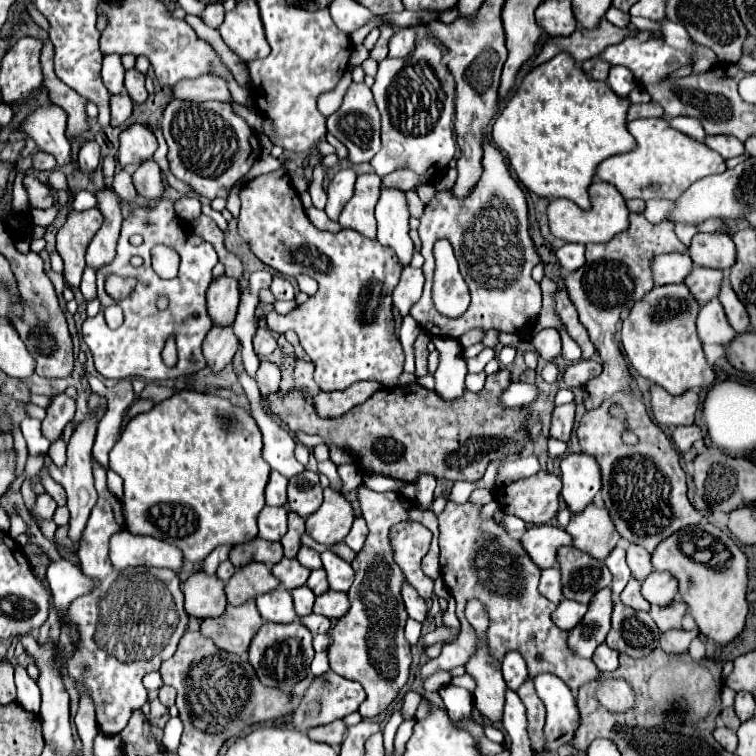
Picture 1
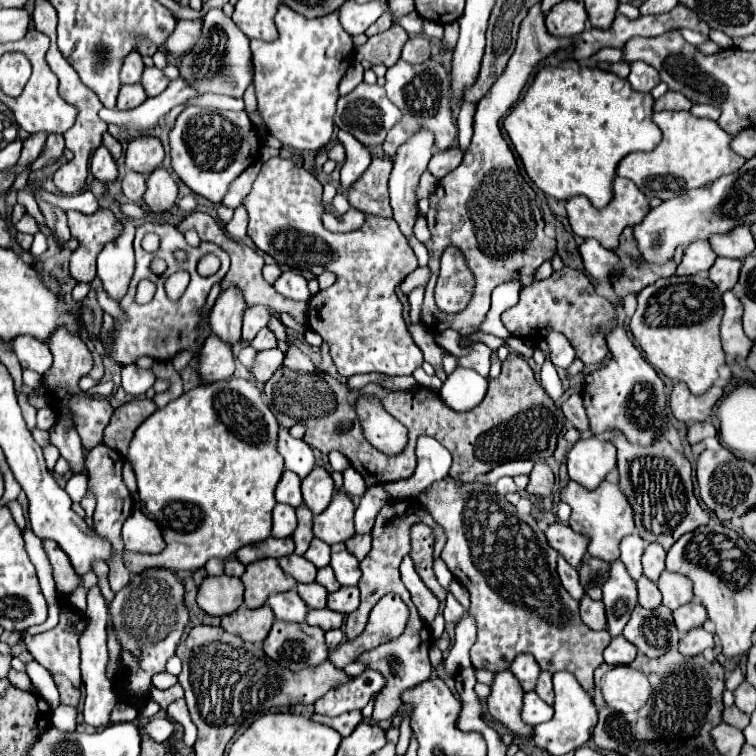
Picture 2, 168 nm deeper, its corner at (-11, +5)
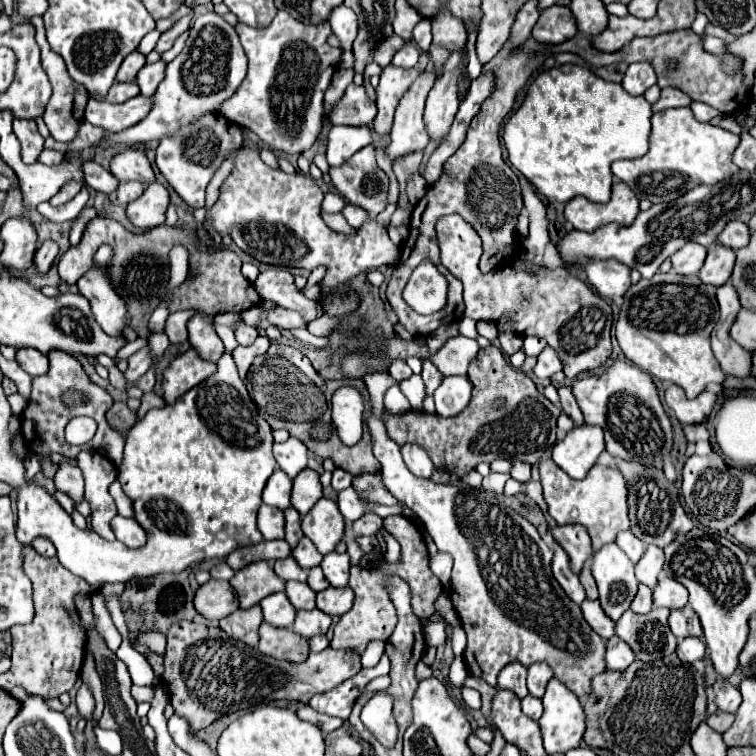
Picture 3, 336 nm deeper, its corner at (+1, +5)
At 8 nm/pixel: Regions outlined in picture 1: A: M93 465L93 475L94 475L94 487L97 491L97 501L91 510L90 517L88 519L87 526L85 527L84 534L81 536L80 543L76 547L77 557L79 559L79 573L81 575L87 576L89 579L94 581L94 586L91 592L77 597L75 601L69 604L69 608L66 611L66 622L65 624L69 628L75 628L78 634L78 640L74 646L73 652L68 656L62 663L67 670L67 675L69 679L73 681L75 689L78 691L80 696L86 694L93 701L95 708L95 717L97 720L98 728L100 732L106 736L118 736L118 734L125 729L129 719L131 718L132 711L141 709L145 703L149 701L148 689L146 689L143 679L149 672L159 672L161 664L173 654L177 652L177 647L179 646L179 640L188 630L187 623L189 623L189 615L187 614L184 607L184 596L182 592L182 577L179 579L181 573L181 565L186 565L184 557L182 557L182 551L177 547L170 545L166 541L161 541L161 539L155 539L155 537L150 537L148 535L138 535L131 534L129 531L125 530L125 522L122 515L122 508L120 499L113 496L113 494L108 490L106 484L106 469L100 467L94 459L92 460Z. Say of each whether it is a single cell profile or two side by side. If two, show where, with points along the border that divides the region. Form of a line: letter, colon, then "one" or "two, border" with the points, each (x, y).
A: two, border (124, 529), (109, 538), (109, 559), (114, 568), (143, 565), (164, 567), (179, 573)

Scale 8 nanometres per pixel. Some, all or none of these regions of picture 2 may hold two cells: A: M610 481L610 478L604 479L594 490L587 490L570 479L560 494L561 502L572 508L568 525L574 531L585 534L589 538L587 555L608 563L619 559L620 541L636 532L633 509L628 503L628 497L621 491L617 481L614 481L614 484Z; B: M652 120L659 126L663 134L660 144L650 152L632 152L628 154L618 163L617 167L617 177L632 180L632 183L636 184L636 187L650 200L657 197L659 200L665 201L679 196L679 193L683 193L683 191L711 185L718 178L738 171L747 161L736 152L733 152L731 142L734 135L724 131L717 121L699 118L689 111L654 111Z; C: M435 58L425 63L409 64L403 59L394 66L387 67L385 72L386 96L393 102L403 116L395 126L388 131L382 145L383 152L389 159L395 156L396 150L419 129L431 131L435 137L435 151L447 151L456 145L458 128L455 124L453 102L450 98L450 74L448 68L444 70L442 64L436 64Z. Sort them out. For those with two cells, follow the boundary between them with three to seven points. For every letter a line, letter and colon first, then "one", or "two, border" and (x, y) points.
A: one
B: one
C: one

